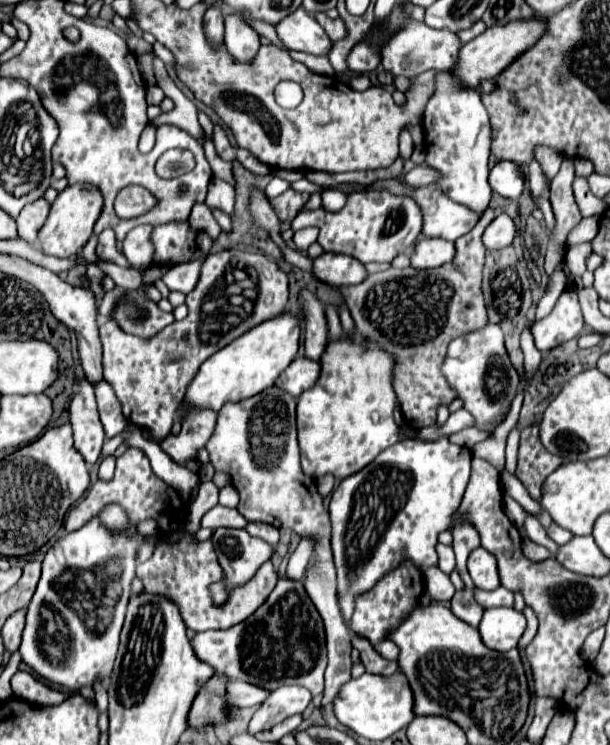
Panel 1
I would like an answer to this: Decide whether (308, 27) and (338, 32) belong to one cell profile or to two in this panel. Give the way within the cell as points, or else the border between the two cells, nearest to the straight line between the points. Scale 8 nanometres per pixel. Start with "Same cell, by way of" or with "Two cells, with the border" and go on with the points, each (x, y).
Two cells, with the border (312, 14), (333, 43)

